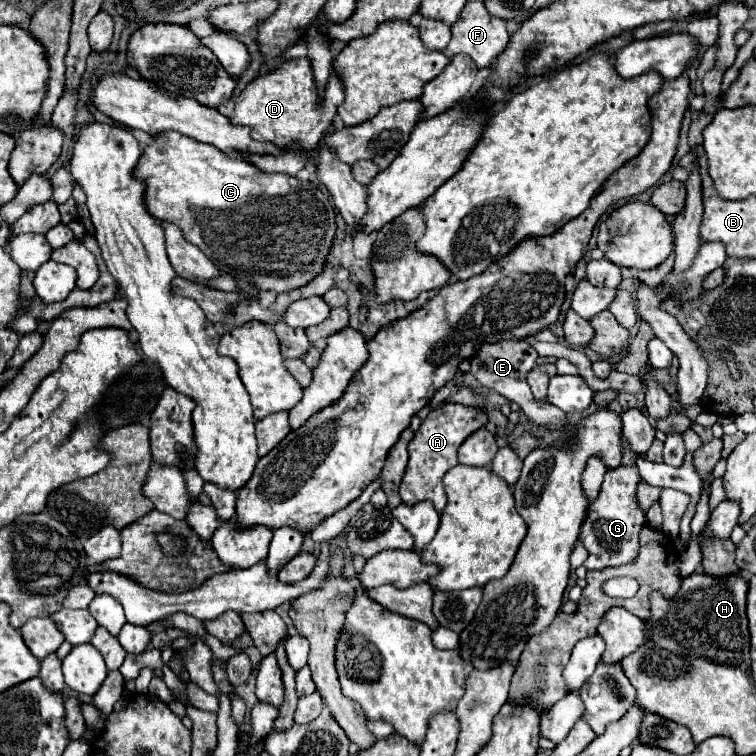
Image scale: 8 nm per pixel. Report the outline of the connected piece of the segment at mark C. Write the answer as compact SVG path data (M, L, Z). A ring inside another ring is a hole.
M162 132L162 134L154 136L154 142L144 148L144 154L142 154L140 162L138 162L138 168L134 170L134 176L138 176L140 180L146 182L146 206L150 208L154 218L158 218L160 222L172 222L172 224L176 224L182 230L182 234L184 234L184 238L188 242L196 244L224 274L236 278L240 284L254 286L256 290L272 290L272 292L278 294L278 292L290 292L290 290L302 288L314 276L324 272L326 254L330 252L332 242L334 242L334 234L336 234L336 212L332 208L330 198L316 184L312 184L312 182L300 182L300 180L296 180L294 176L288 176L288 174L268 174L268 172L262 172L260 168L256 168L254 164L250 164L244 158L224 154L218 148L208 146L208 144L198 144L198 140L190 140L186 136L180 136L178 132Z

